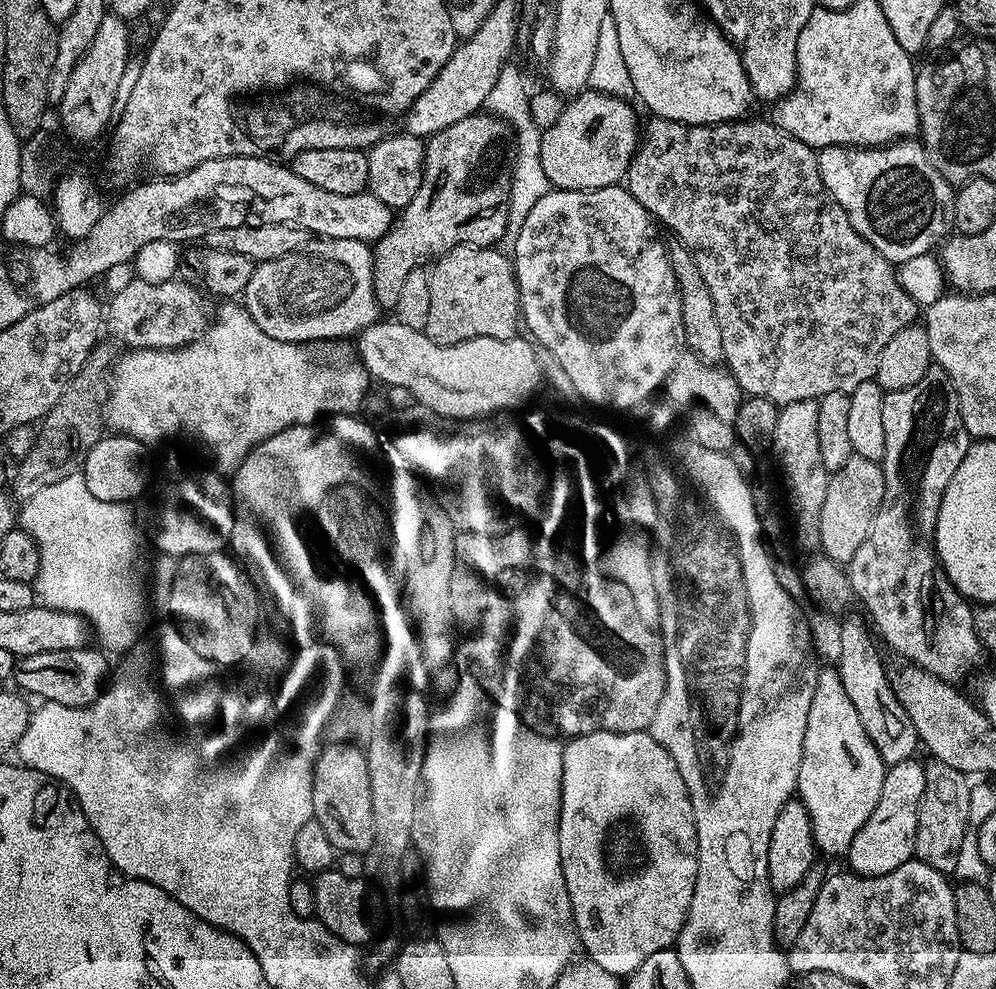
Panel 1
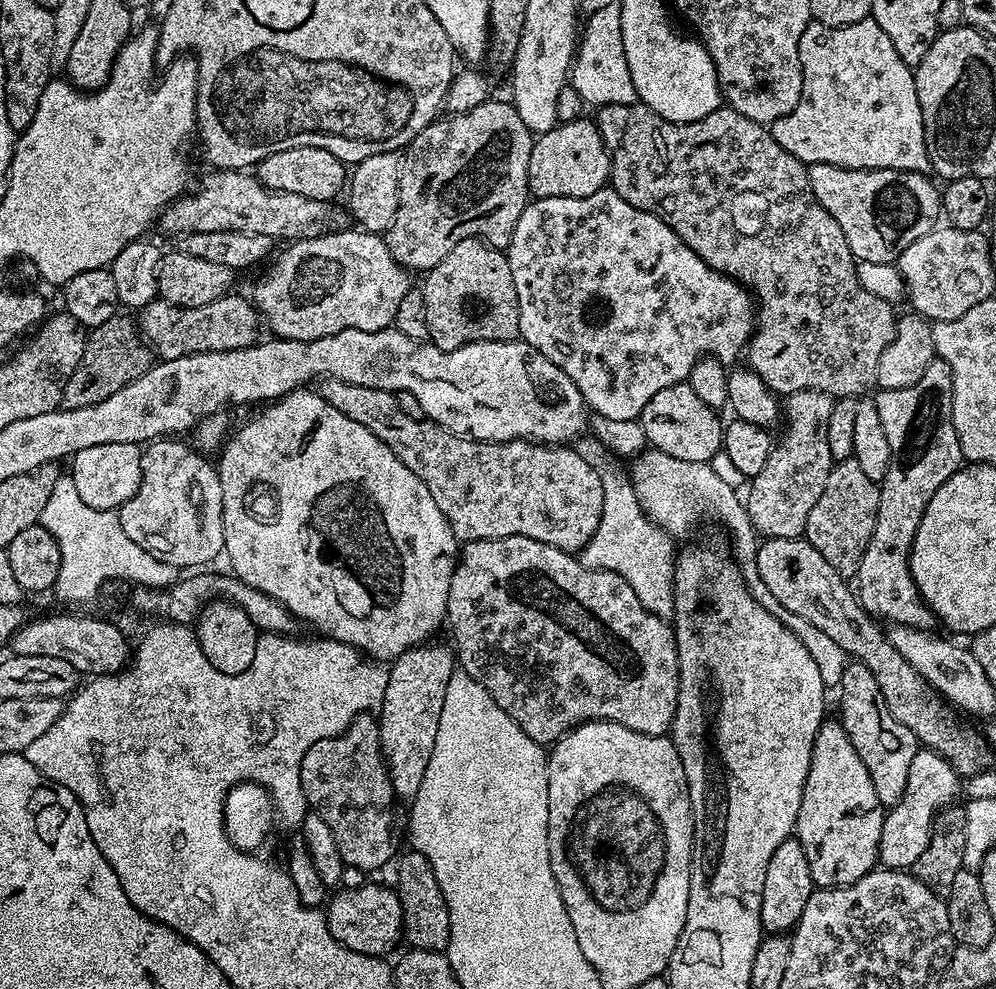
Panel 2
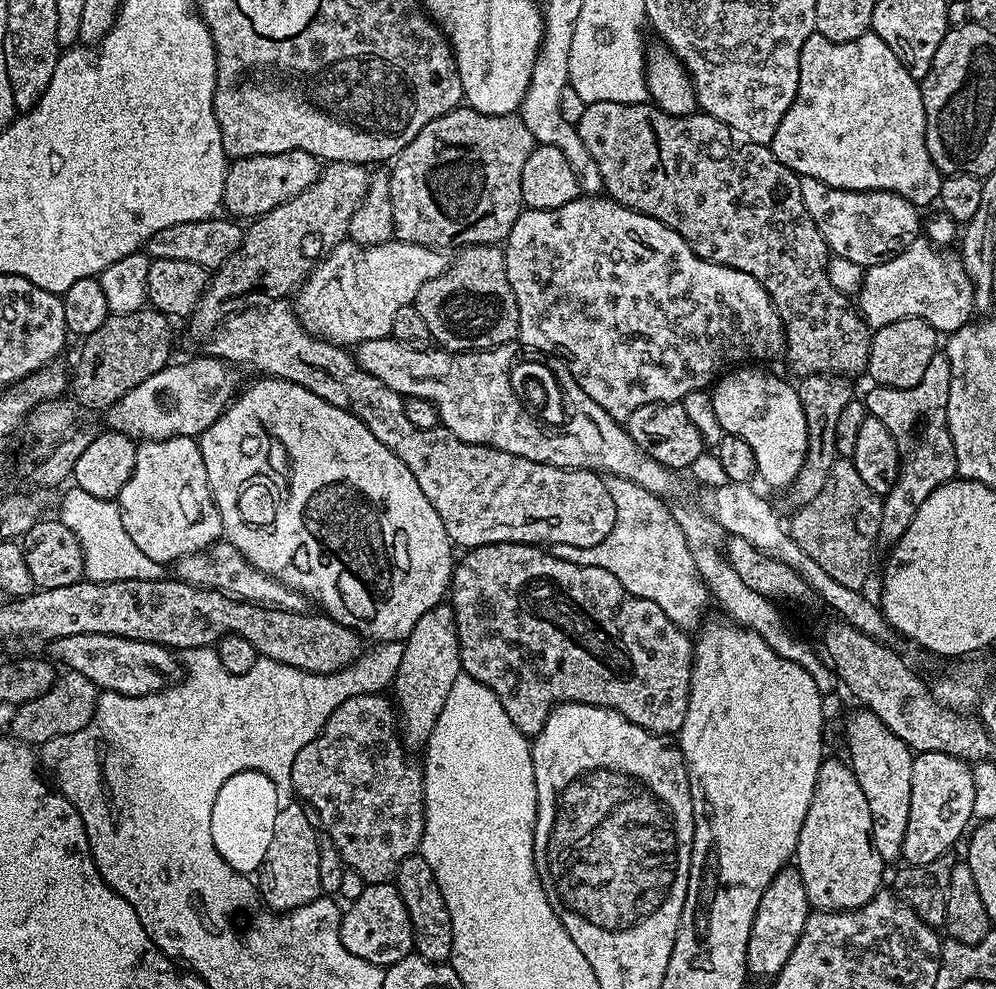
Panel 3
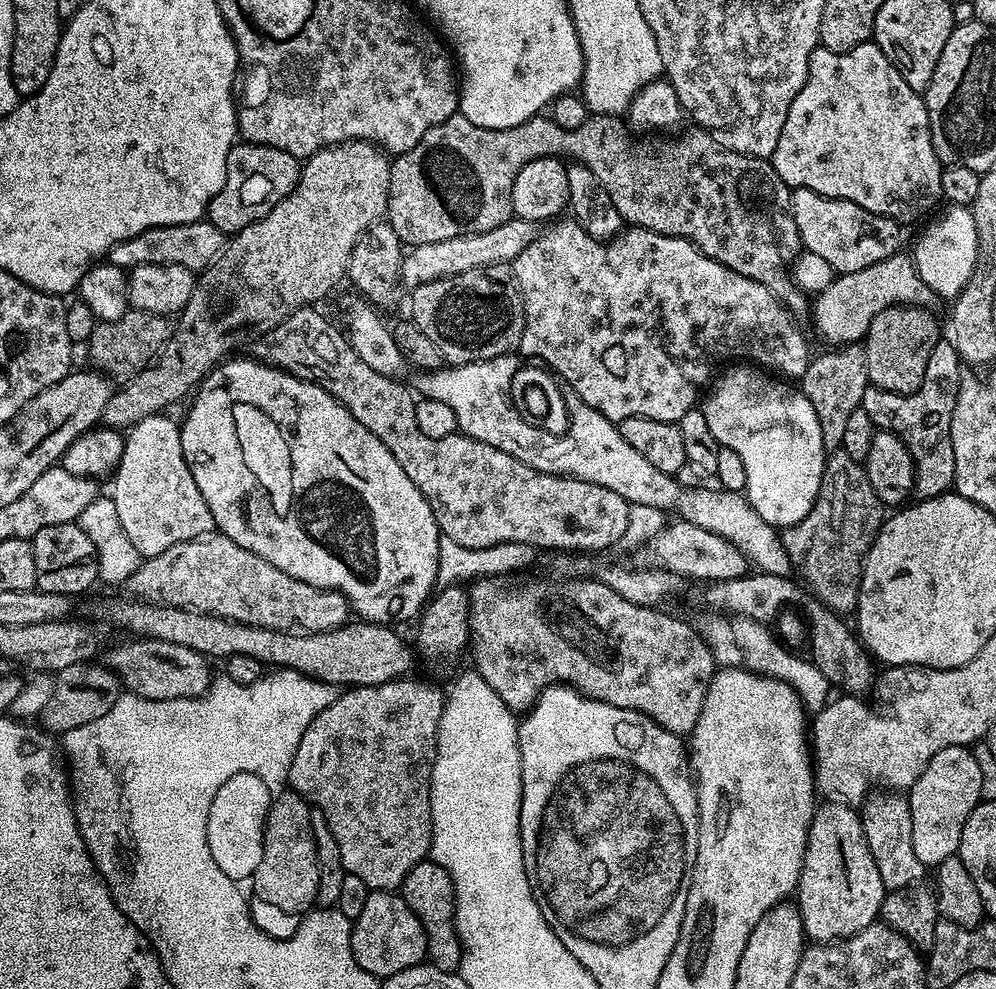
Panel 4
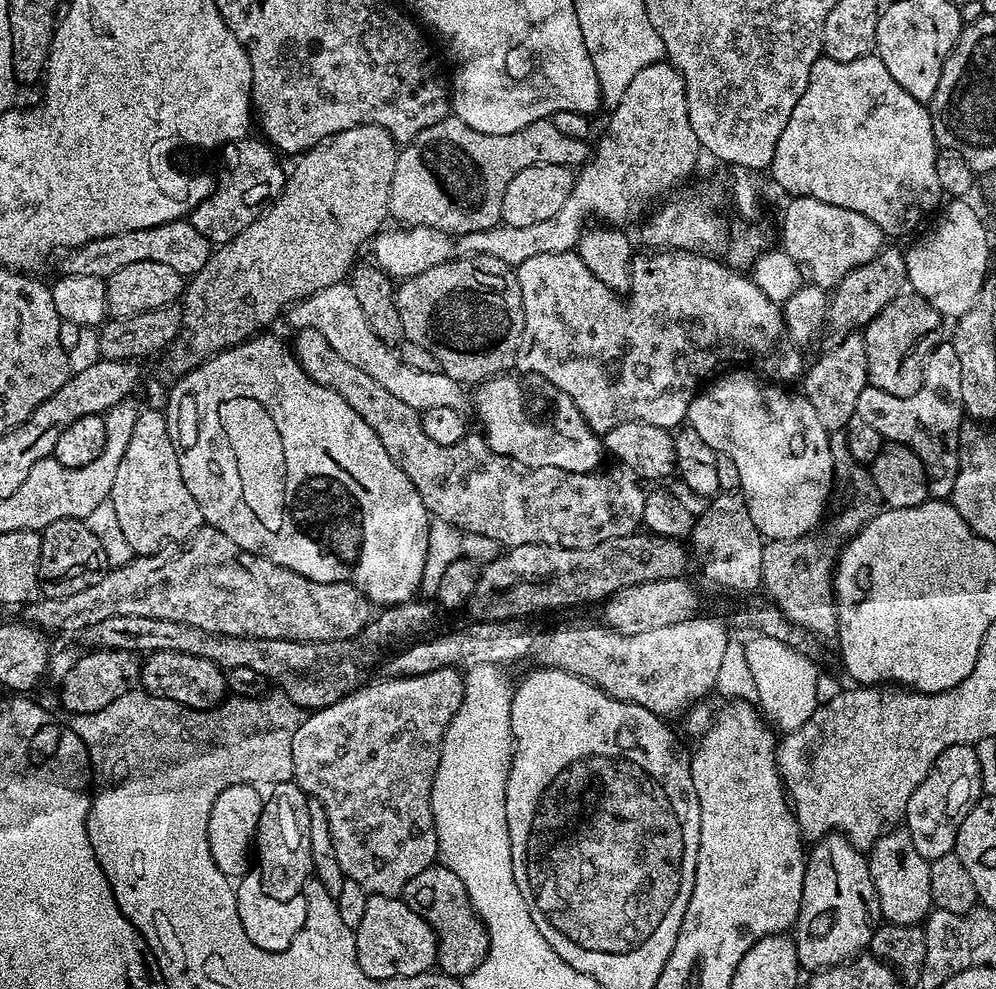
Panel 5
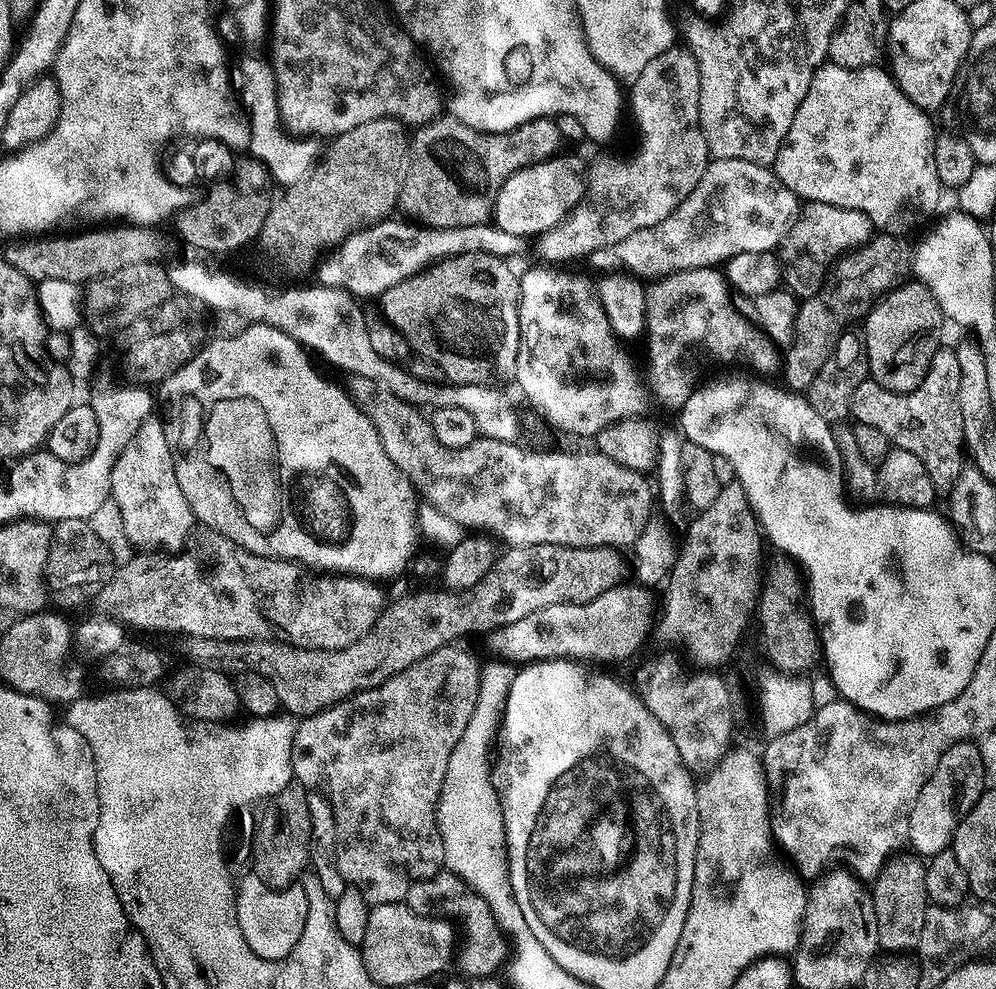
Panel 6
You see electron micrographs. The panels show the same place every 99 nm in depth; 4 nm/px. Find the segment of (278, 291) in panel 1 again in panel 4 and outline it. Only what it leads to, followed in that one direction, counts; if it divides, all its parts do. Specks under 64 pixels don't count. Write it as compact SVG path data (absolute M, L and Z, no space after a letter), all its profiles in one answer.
M513 218L502 226L485 232L473 232L470 236L446 238L446 242L430 242L417 244L407 249L406 255L400 262L400 279L405 289L411 290L417 284L434 282L444 276L466 274L466 270L475 268L489 269L493 266L508 266L513 260L534 242L538 228L533 221Z

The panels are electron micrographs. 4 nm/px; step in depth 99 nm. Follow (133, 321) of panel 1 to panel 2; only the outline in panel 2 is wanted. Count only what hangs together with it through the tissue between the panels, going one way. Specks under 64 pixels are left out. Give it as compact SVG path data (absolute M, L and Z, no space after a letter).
M236 295L220 296L206 306L194 306L193 308L175 304L172 300L154 299L144 308L139 309L138 327L140 335L144 337L148 347L160 360L193 356L199 352L229 352L239 348L251 348L253 344L261 339L260 324L262 328L262 317L251 299L243 300L242 297Z

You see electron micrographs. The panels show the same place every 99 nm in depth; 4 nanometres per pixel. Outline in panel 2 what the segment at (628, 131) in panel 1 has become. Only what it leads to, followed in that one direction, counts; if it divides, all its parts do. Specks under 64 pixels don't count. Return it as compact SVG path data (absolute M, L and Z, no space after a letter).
M595 119L565 120L557 123L556 127L548 132L541 132L535 137L530 154L526 188L527 191L532 191L531 195L536 198L586 198L586 194L594 194L605 187L609 183L611 174L610 148Z

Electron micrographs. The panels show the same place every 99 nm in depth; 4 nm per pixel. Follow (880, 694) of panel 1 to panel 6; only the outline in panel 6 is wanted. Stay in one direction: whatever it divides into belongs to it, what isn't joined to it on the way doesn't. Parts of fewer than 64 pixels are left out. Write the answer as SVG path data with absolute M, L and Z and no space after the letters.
M900 859L889 860L870 888L874 914L878 918L878 942L883 951L892 952L888 954L908 954L918 946L918 938L922 938L922 922L926 922L926 910L930 907L924 885L924 864Z

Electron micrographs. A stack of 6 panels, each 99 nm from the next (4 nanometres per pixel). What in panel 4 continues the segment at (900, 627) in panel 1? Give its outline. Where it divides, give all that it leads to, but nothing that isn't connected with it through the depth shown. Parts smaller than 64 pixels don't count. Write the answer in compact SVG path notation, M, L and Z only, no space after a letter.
M941 338L930 354L922 386L917 392L903 396L869 386L864 395L863 408L875 422L877 429L892 432L910 450L916 463L917 477L915 491L921 497L943 496L955 485L954 446L950 438L950 426L956 399L962 383L962 361L951 339Z

